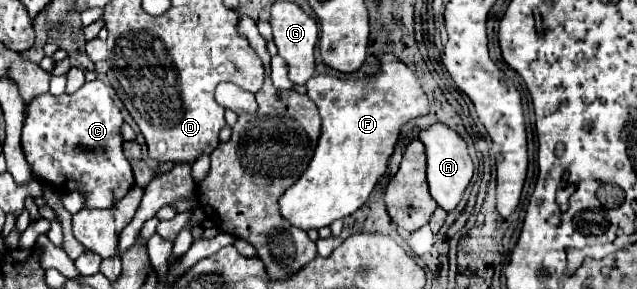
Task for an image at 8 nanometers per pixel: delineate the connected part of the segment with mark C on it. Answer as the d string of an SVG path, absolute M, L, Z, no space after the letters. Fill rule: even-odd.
M97 79L85 83L73 95L39 95L27 109L21 145L31 169L39 179L61 191L79 191L87 197L87 207L109 207L123 199L135 185L129 161L123 155L123 137L119 133L123 115L113 103L109 89Z

